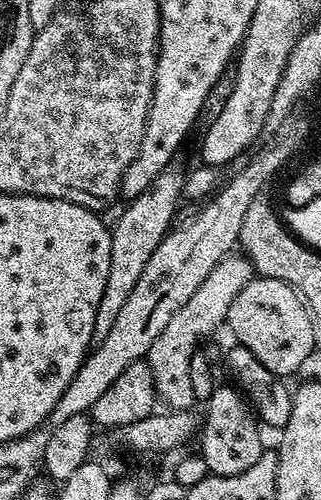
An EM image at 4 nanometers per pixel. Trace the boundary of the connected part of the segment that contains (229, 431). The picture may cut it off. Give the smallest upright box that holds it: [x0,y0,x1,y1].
[198,385,266,475]

